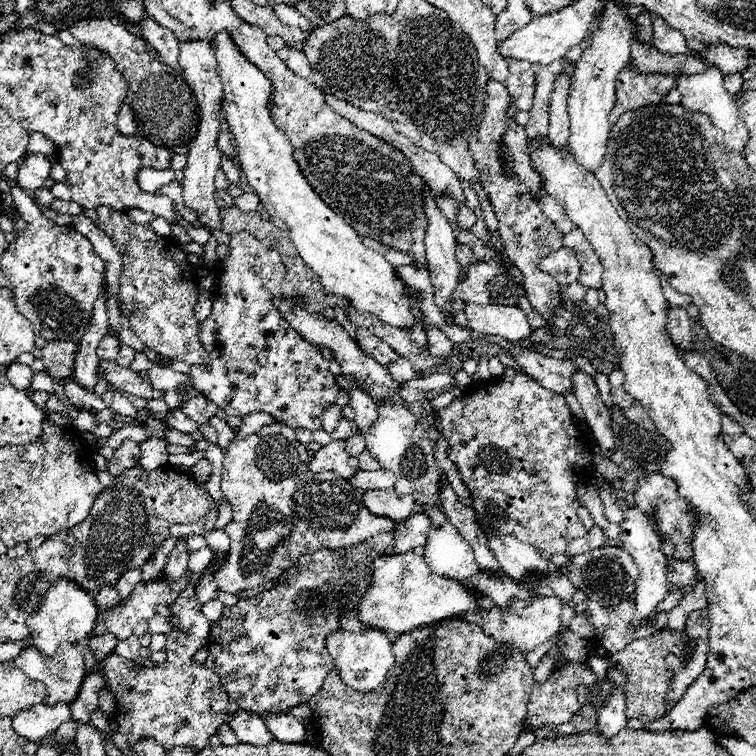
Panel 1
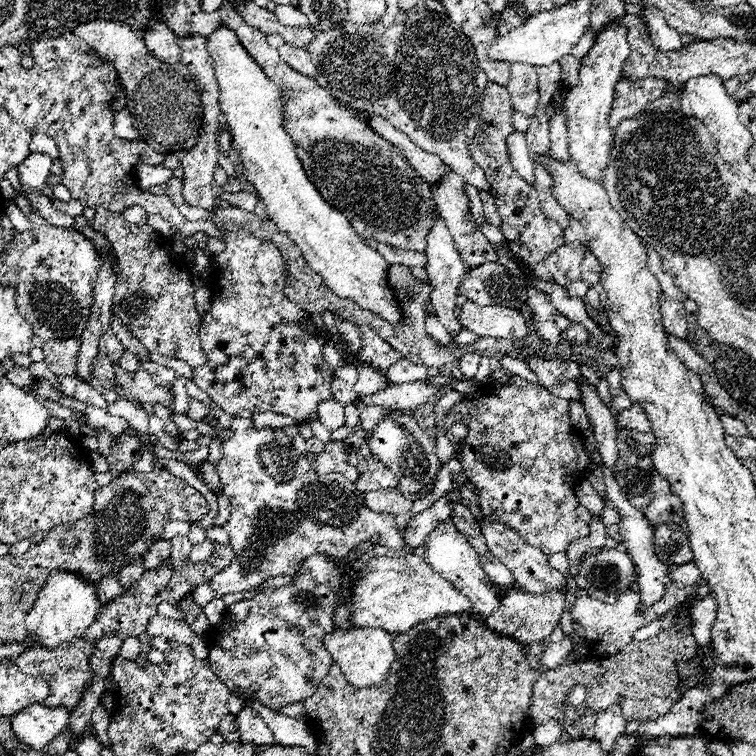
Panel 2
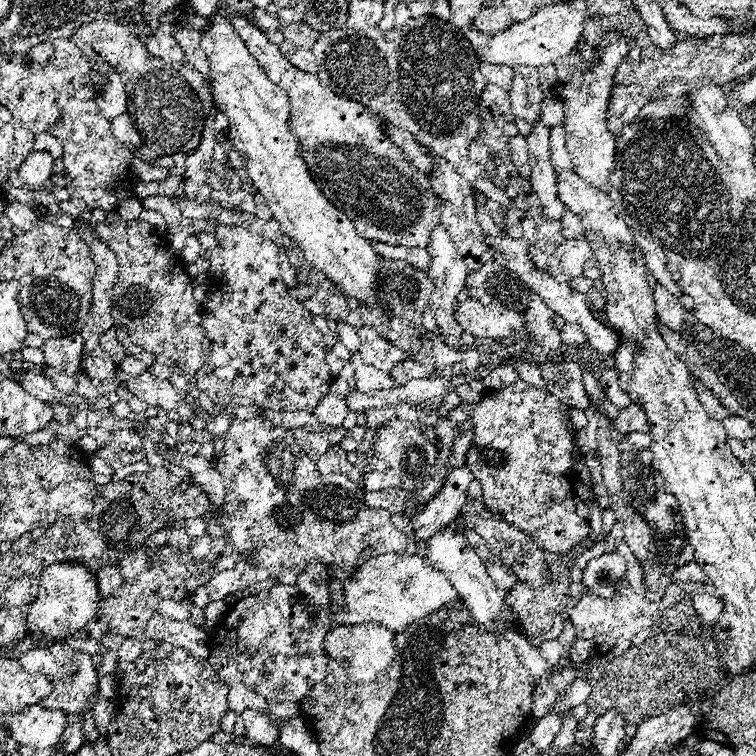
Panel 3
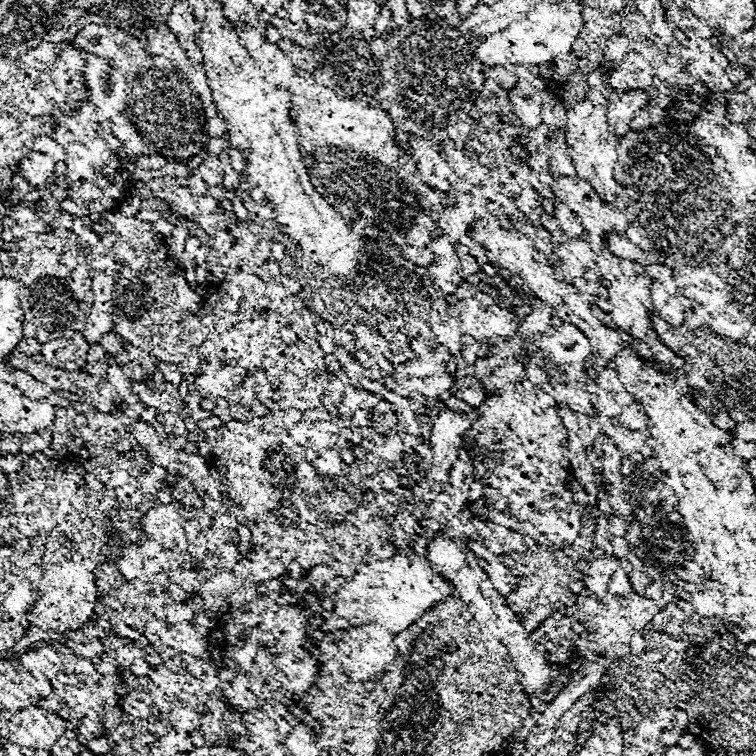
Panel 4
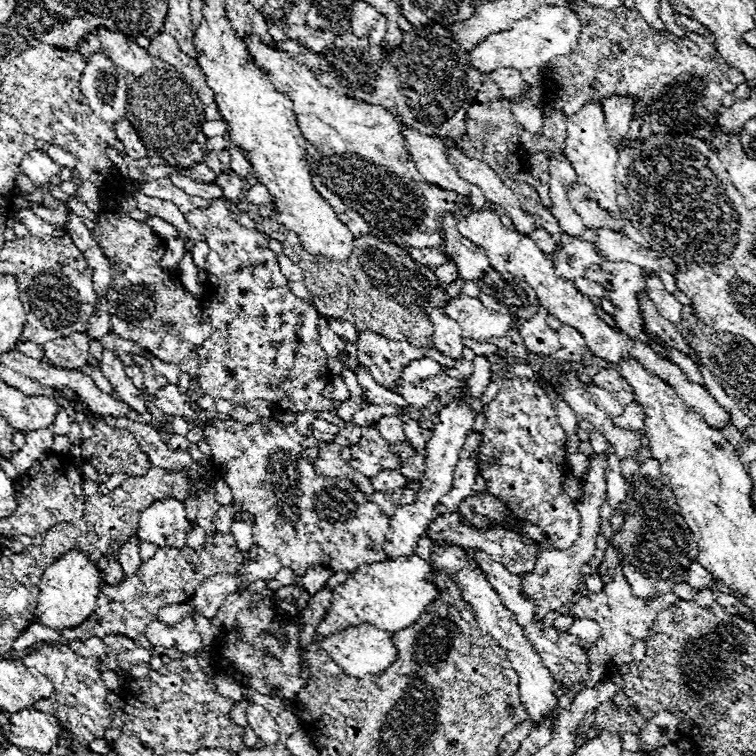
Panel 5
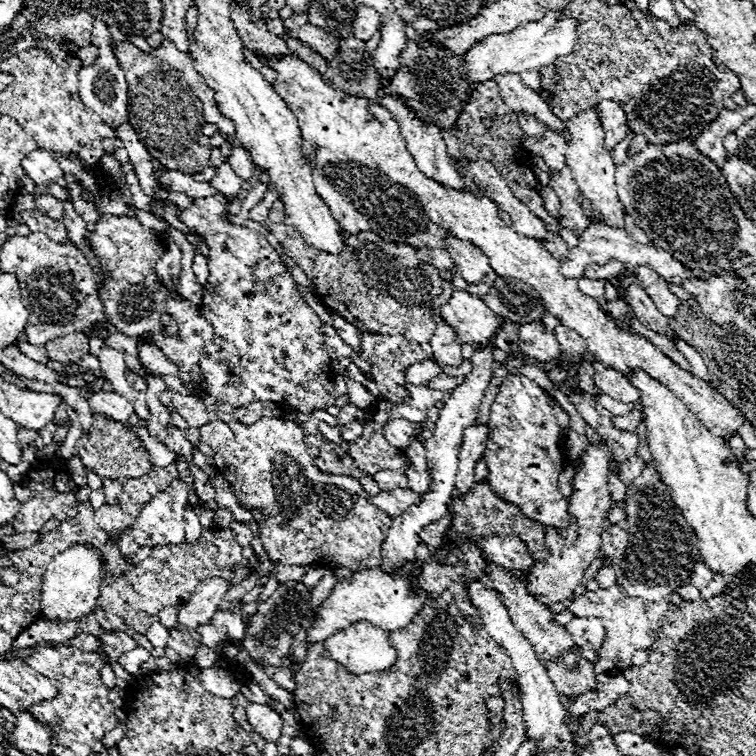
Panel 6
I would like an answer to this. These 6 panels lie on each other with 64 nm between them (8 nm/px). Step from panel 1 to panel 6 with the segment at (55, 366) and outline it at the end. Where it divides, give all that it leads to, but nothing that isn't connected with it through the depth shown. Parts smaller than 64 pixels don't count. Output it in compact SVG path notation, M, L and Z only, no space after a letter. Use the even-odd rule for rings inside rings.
M72 332L68 336L60 336L46 344L46 354L54 362L62 364L78 364L84 354L88 354L90 336L84 332Z

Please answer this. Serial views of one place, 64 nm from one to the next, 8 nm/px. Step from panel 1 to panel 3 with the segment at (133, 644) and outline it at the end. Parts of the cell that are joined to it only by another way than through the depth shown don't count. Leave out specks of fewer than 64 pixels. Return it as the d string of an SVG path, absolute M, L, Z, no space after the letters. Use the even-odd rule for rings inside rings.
M126 638L124 644L118 648L118 658L120 660L134 662L140 654L142 654L142 642L138 638Z

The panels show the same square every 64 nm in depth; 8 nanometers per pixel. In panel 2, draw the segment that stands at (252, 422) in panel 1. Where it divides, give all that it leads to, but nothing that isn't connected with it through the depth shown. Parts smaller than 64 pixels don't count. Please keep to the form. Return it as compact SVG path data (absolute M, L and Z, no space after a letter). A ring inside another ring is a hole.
M252 412L250 420L254 422L252 426L258 428L258 430L264 430L264 428L284 428L284 426L294 426L294 420L292 418L286 418L286 416L280 416L280 414L274 414L274 412Z

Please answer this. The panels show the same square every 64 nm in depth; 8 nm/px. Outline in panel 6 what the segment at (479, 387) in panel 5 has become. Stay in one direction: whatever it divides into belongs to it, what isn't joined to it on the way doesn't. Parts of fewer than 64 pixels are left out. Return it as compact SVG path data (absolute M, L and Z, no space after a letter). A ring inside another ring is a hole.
M488 342L488 348L476 350L472 354L472 358L470 358L474 364L472 372L466 376L466 382L462 386L458 386L450 392L450 396L444 402L444 408L440 410L440 416L438 416L436 428L434 428L434 436L430 440L426 440L426 470L432 476L430 492L422 494L422 500L418 504L410 506L406 512L392 518L390 532L386 534L386 540L382 544L382 570L392 570L406 560L414 560L414 550L418 546L418 532L426 524L446 516L446 512L448 512L448 500L450 500L450 494L454 492L454 480L456 480L456 472L458 472L456 464L458 464L458 452L462 448L462 434L468 426L472 426L476 422L480 400L484 398L484 392L492 378L492 364L494 364L494 358L490 352L492 346L494 346L494 342Z

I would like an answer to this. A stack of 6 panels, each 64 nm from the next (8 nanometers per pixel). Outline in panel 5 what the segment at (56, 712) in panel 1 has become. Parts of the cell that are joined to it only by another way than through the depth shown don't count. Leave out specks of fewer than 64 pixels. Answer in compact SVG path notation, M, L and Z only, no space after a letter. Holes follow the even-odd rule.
M26 708L10 716L10 736L8 740L18 748L32 748L48 754L62 734L60 722L44 712Z

